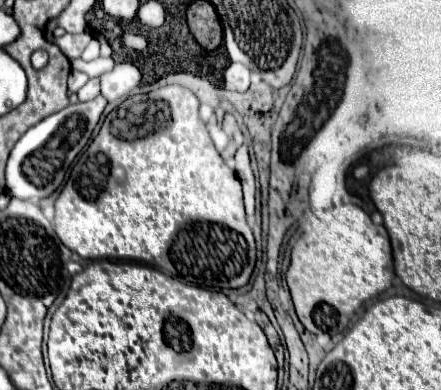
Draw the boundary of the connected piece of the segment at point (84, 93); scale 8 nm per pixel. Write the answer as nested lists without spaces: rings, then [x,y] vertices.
[[[91,78],[79,92],[77,92],[77,96],[79,96],[79,100],[93,100],[93,98],[97,98],[101,94],[101,84],[99,84],[99,78]]]

